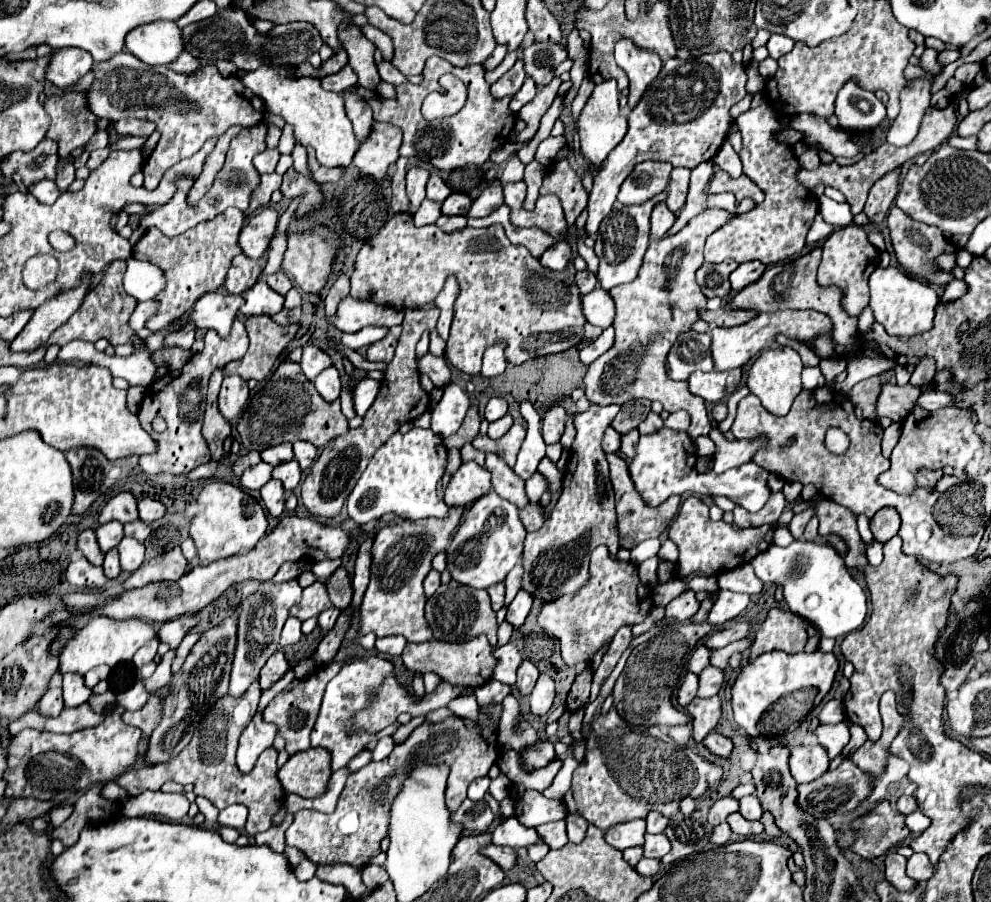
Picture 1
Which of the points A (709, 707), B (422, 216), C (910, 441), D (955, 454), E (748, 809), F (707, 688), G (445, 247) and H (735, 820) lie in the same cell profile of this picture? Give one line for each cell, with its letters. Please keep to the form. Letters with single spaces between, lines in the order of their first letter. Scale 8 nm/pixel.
A
B
C D
E
F
G
H

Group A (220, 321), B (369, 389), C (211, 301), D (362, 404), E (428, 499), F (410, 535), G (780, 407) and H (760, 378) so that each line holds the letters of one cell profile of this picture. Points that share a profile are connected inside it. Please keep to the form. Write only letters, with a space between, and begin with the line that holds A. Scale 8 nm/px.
A C
B D
E
F
G H

